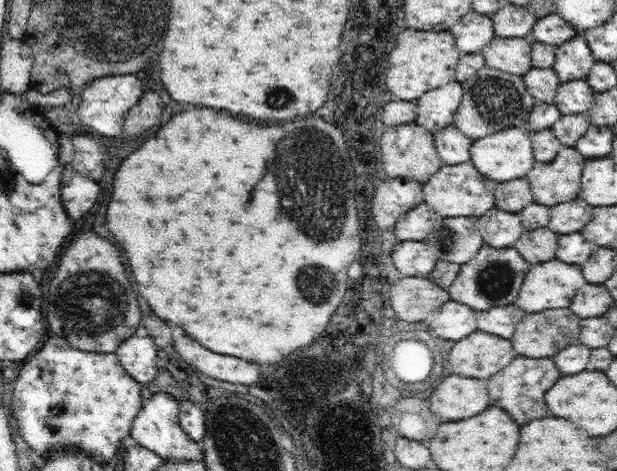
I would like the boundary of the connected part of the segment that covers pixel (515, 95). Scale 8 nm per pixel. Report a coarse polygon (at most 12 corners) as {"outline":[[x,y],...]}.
{"outline":[[484,65],[463,84],[453,124],[477,140],[526,126],[523,76]]}

